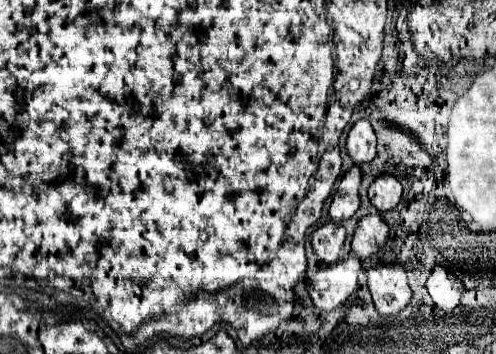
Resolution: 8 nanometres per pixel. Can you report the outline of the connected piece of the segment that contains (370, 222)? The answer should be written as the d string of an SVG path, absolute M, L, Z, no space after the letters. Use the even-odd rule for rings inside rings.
M380 214L362 216L352 238L352 250L356 252L358 258L368 258L384 246L386 238L388 238L388 224L380 218Z

